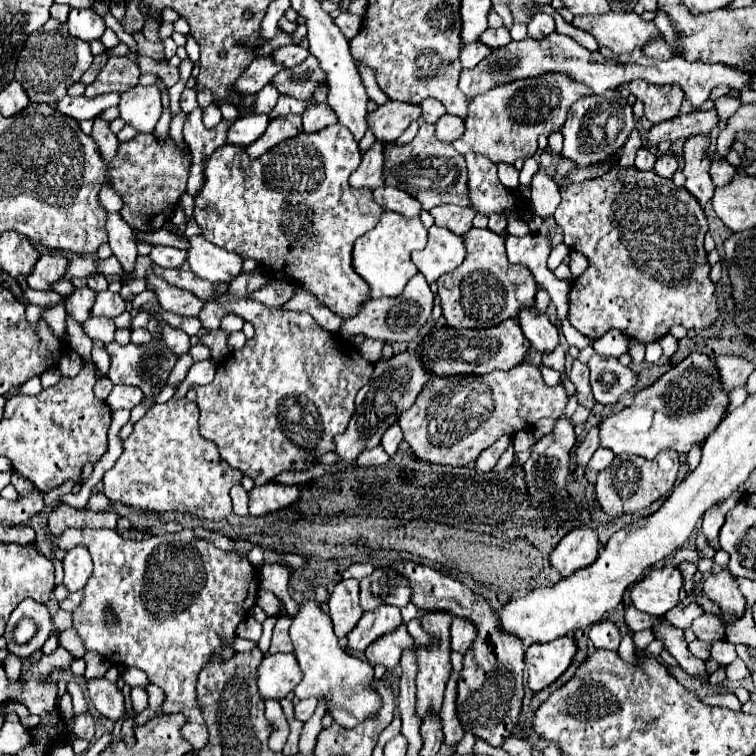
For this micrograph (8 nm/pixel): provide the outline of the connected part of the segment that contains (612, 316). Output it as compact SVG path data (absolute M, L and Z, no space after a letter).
M617 163L615 169L607 171L601 177L585 179L581 183L567 183L565 187L561 187L561 203L555 211L555 219L557 219L559 227L563 229L565 245L573 251L579 251L579 253L587 255L589 263L591 263L589 269L573 281L571 293L569 293L569 321L577 331L587 335L589 339L599 339L609 329L619 329L627 337L633 337L641 343L651 343L651 341L661 339L671 329L671 325L681 325L685 329L701 329L701 327L709 327L717 319L715 285L709 279L709 269L711 267L707 263L707 253L703 249L703 237L707 233L707 219L705 219L703 209L697 205L697 199L689 191L685 191L683 187L675 187L675 183L671 179L659 177L653 169L651 171L639 171L635 165L629 167L629 169L621 169L619 163Z

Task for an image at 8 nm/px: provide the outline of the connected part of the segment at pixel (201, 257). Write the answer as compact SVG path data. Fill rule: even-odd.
M167 221L163 225L171 235L183 239L189 243L187 249L187 263L191 267L191 271L207 281L231 281L233 277L237 277L241 273L241 265L243 259L237 257L235 253L229 253L213 243L209 243L205 237L201 235L193 235L193 237L185 237L183 233L175 231L173 221Z

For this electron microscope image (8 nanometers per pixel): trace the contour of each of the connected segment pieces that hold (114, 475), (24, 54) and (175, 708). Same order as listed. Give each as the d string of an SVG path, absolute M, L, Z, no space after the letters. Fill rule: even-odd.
M169 399L163 405L151 407L141 421L135 423L133 433L123 443L123 455L113 465L113 469L103 475L103 495L111 501L119 501L123 505L149 511L149 513L189 513L201 519L221 521L231 515L231 497L229 491L233 485L241 485L243 473L233 469L227 461L221 459L213 441L207 441L199 433L199 409L195 403L187 399Z
M49 19L41 29L29 35L17 59L15 81L23 85L31 103L47 103L55 109L57 101L67 95L67 89L81 79L81 75L89 69L91 63L93 63L93 53L89 43L69 35L65 23L57 23L55 19Z
M67 529L61 537L53 537L48 531L46 535L59 549L68 551L77 545L85 545L91 551L93 572L83 587L81 605L73 611L73 627L83 639L85 649L101 653L115 665L145 671L149 681L165 691L161 713L183 713L187 717L187 725L183 726L181 734L195 749L201 749L207 741L207 729L195 697L197 675L213 657L227 661L235 655L229 643L237 637L237 625L247 617L257 599L259 579L255 567L247 561L247 557L217 549L209 541L195 537L191 529L153 535L141 541L123 539L111 529ZM105 605L111 605L115 611L119 619L117 627L105 627Z

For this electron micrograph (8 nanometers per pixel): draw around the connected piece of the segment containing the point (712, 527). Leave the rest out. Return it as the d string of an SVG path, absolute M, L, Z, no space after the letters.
M735 493L733 497L729 497L729 501L721 501L721 505L713 505L713 509L707 509L705 511L705 517L703 517L703 535L709 539L709 541L713 541L713 539L717 539L719 537L719 531L721 531L721 527L723 527L723 523L725 523L725 515L727 515L727 511L733 507L733 505L737 505L737 501L739 501L739 493Z

